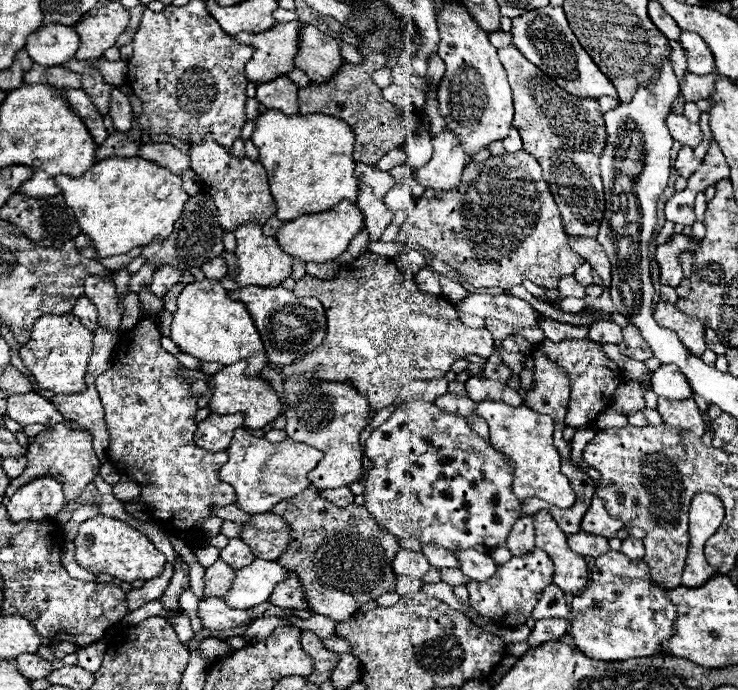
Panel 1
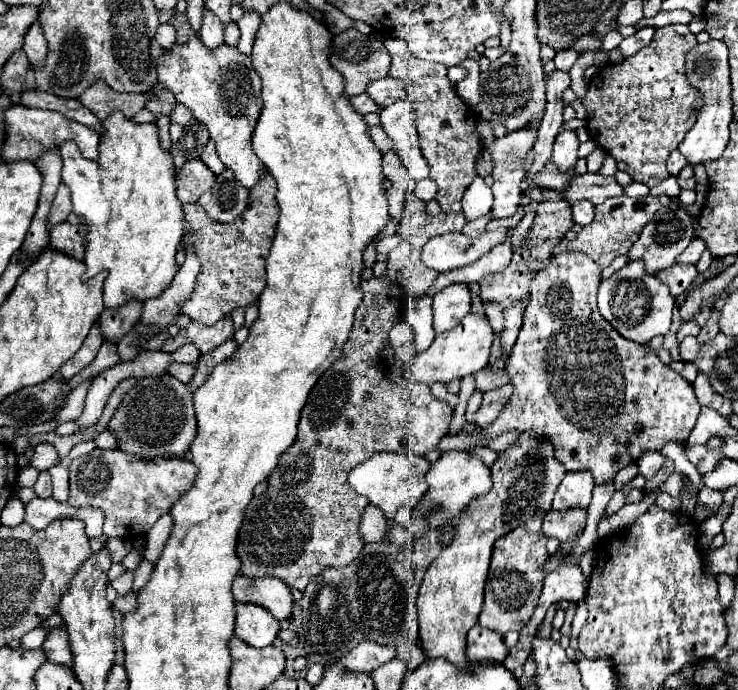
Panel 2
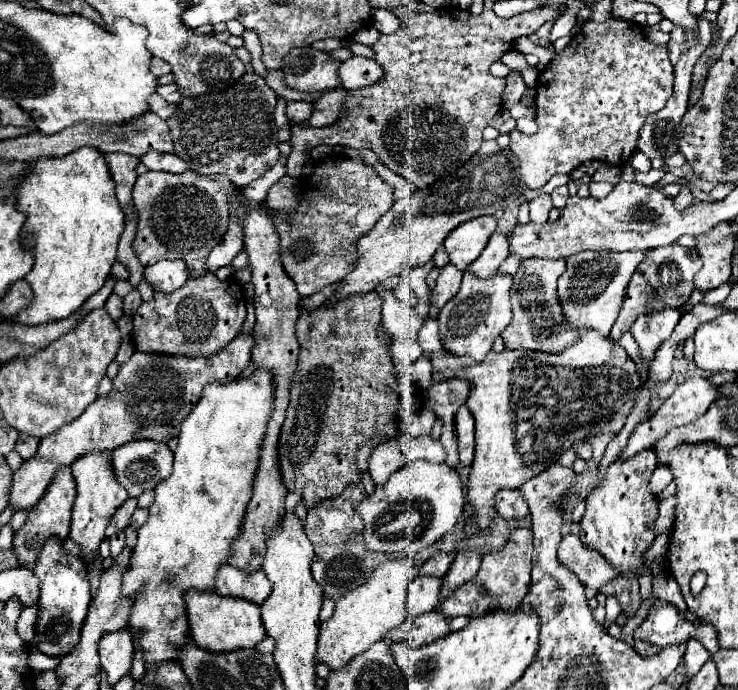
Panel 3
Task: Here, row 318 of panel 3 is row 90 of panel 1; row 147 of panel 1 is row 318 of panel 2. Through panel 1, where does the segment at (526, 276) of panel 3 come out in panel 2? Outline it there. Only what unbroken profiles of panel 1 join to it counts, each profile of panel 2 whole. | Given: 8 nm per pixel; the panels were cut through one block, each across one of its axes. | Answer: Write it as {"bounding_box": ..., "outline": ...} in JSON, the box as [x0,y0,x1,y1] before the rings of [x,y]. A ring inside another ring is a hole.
{"bounding_box":[438,252,700,484],"outline":[[[560,252],[560,254],[552,254],[552,258],[548,260],[546,268],[540,270],[534,280],[532,280],[532,292],[530,292],[530,302],[528,302],[528,308],[524,312],[524,324],[520,328],[520,336],[512,348],[512,354],[510,354],[510,360],[508,360],[508,366],[506,366],[506,372],[510,376],[510,384],[514,384],[514,394],[512,398],[508,400],[508,406],[504,406],[504,410],[500,412],[500,416],[486,428],[482,430],[482,438],[478,436],[464,436],[464,434],[456,434],[456,436],[444,436],[438,444],[440,450],[466,450],[470,446],[484,446],[486,440],[502,434],[502,432],[510,432],[510,430],[532,430],[534,428],[542,428],[542,434],[550,438],[550,442],[554,444],[554,454],[558,458],[558,462],[564,464],[564,468],[568,472],[574,472],[574,470],[588,470],[592,472],[594,476],[594,482],[596,484],[602,484],[602,482],[608,482],[616,476],[616,472],[620,468],[624,468],[626,464],[632,464],[638,460],[638,456],[644,452],[644,450],[660,450],[666,442],[674,440],[674,442],[684,442],[688,438],[688,434],[692,432],[694,424],[696,424],[696,418],[698,418],[698,412],[700,412],[700,404],[696,402],[696,394],[692,390],[692,384],[686,382],[678,372],[674,372],[670,366],[662,364],[660,358],[654,354],[654,352],[644,352],[644,346],[642,344],[636,344],[636,342],[630,342],[630,340],[624,340],[600,314],[598,306],[596,306],[596,292],[598,292],[598,286],[600,286],[600,268],[594,264],[592,258],[588,258],[586,254],[580,254],[580,252]]]}

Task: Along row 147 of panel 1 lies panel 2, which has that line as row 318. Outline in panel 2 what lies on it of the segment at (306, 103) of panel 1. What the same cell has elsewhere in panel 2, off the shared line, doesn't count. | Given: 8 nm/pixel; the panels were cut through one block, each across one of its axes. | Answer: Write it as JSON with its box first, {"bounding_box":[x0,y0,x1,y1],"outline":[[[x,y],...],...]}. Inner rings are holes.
{"bounding_box":[238,192,466,590],"outline":[[[412,192],[406,194],[404,214],[398,224],[400,244],[388,252],[388,268],[382,276],[374,276],[370,280],[362,280],[362,292],[364,298],[360,306],[356,308],[354,326],[350,332],[348,342],[344,344],[342,356],[334,362],[332,368],[328,368],[316,386],[312,388],[308,402],[300,414],[298,424],[298,438],[296,442],[280,456],[276,470],[268,478],[268,490],[262,496],[254,496],[252,502],[246,508],[246,520],[238,534],[238,556],[242,560],[240,574],[244,576],[278,576],[284,580],[290,588],[304,590],[308,580],[312,576],[318,576],[324,568],[334,566],[346,566],[350,564],[360,550],[364,548],[364,538],[360,536],[360,520],[364,514],[364,508],[370,504],[368,498],[356,494],[352,486],[348,486],[348,472],[364,462],[372,452],[404,452],[404,454],[416,454],[424,456],[432,448],[438,446],[438,442],[448,434],[448,424],[452,420],[454,408],[438,400],[428,384],[420,382],[394,382],[388,378],[388,362],[382,356],[384,346],[388,344],[388,332],[398,322],[400,314],[400,302],[392,296],[392,290],[400,290],[404,284],[406,274],[438,274],[424,266],[420,260],[420,252],[424,244],[438,234],[446,232],[460,232],[464,228],[466,220],[462,212],[450,212],[450,214],[438,214],[428,216],[426,204],[418,200]]]}

